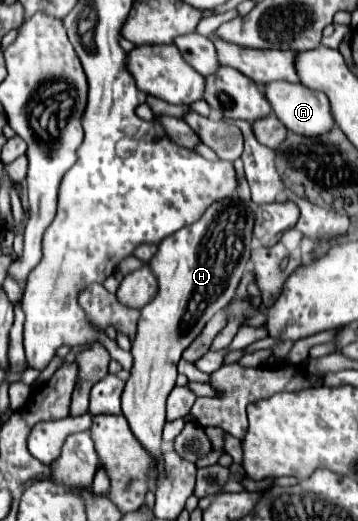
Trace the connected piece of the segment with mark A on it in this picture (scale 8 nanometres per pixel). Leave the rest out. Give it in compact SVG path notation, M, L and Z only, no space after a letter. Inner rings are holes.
M274 81L266 87L264 91L266 99L272 105L272 111L276 113L276 117L288 127L288 131L298 133L298 135L306 135L306 137L316 137L316 135L324 135L326 131L330 131L330 127L334 127L334 115L330 111L330 101L324 93L318 93L314 89L304 87L302 83L286 83L286 81Z

